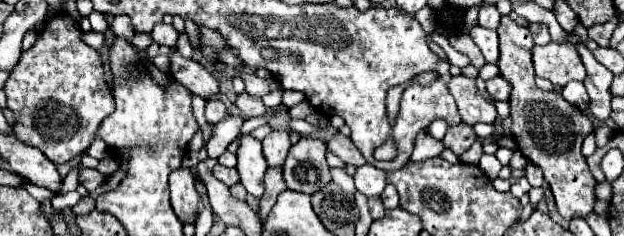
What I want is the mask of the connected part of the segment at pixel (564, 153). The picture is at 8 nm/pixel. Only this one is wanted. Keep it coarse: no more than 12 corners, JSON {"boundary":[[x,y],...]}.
{"boundary":[[502,16],[500,76],[518,150],[562,218],[594,210],[592,122],[534,84],[532,34]]}

